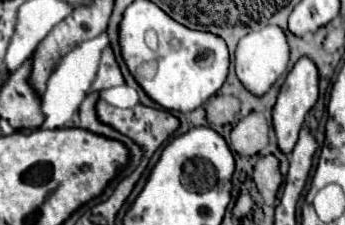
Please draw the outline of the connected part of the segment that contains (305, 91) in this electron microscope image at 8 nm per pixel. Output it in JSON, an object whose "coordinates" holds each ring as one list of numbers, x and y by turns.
{"coordinates":[[301,58,295,64,295,68,287,74,287,78,285,78,285,82,281,86,281,92,277,96,277,102,273,106,273,128,275,128,275,134,277,134,277,146,279,146,279,150,283,154,289,154,293,150,293,146,297,142,297,136,299,136,299,130,303,128,305,116,315,106,317,96,319,96,317,68,309,58]]}

